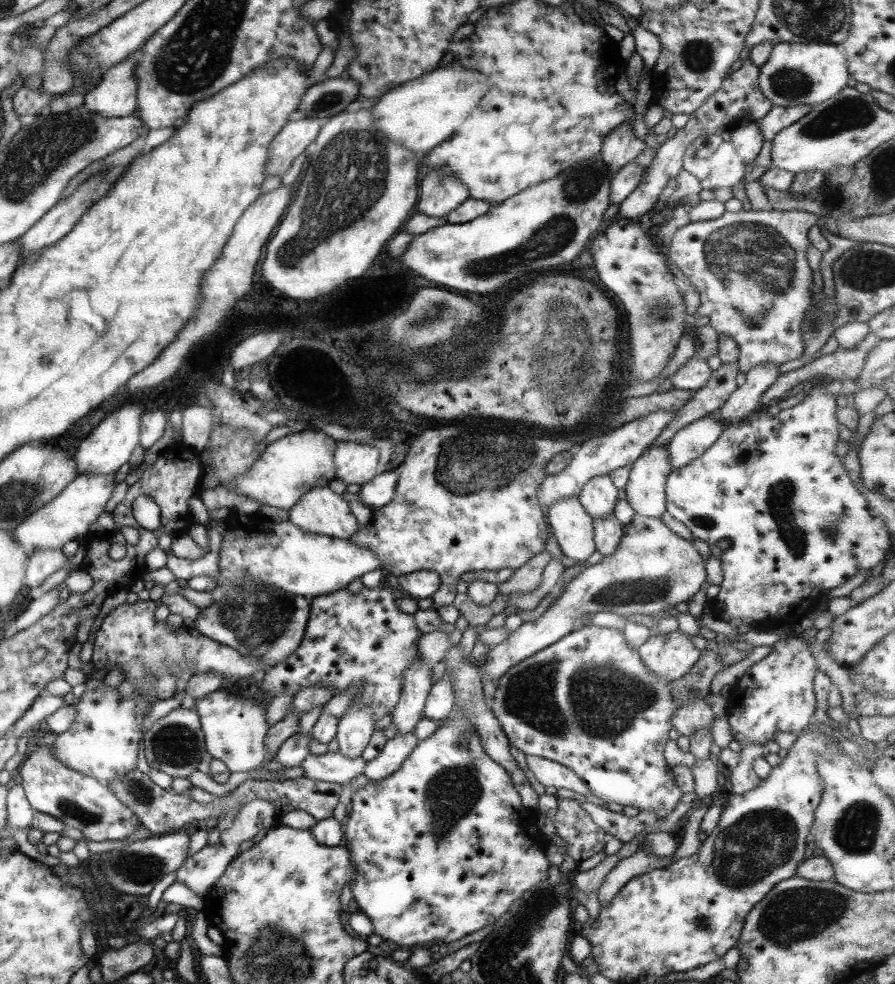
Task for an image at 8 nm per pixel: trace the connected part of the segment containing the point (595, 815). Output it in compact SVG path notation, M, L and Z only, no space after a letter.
M575 794L575 802L578 802L579 807L587 812L591 821L597 828L603 830L607 838L609 836L615 837L622 844L629 843L645 826L653 826L657 820L655 812L652 811L639 811L636 816L627 818L622 813L618 814L618 812L609 811L587 802L585 796L577 796L577 794Z

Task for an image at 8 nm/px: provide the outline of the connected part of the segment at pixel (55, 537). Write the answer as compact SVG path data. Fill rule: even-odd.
M114 474L78 475L55 498L39 507L25 521L21 521L13 529L14 538L27 553L34 552L35 549L60 549L69 540L88 540L88 526L103 512L115 485Z

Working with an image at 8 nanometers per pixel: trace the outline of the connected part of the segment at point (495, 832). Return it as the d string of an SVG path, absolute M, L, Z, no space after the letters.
M458 704L446 718L446 723L438 727L429 737L420 740L417 746L403 759L401 766L394 773L388 774L377 783L367 782L362 788L351 794L351 811L343 823L343 846L349 854L349 863L353 866L353 876L349 880L349 888L353 900L357 903L359 912L363 913L372 924L372 933L380 936L383 941L390 940L399 946L413 946L431 943L446 946L459 940L475 930L481 930L486 924L501 916L511 902L519 899L521 894L531 889L531 886L547 880L547 870L550 868L545 857L548 842L535 827L535 810L521 806L519 795L516 793L506 770L491 760L483 752L479 737L466 719L466 714L460 712Z

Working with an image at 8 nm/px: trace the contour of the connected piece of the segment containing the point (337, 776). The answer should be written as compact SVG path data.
M339 751L307 756L299 764L304 770L304 776L336 785L348 784L358 774L363 772L365 761L360 757L347 758Z

